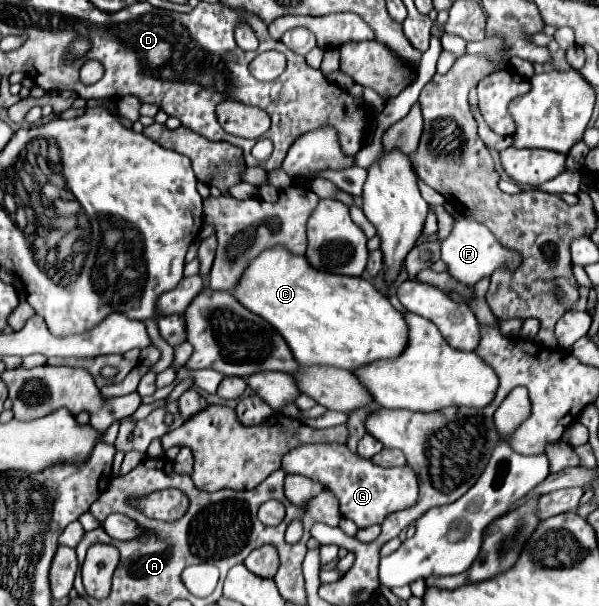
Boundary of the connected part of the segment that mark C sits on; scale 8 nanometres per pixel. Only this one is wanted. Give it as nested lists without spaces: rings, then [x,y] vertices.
[[[282,245],[254,257],[232,295],[284,337],[298,365],[330,365],[354,371],[364,363],[392,359],[406,343],[402,315],[370,281],[318,271],[306,257],[290,253]]]

